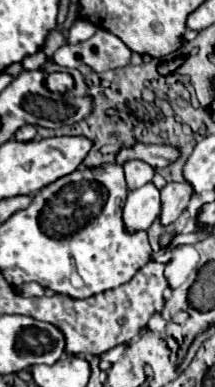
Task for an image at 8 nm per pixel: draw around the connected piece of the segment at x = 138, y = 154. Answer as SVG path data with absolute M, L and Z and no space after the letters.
M133 144L129 148L121 148L115 156L115 162L117 164L125 164L129 160L143 160L147 162L149 166L157 166L157 168L163 168L167 164L171 164L175 158L179 156L179 152L171 146L151 146L151 144Z

